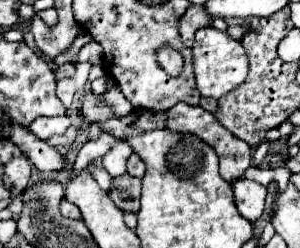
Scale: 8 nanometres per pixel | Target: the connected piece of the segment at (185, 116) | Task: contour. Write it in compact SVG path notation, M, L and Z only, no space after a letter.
M177 103L175 107L171 107L167 111L169 115L169 121L167 121L167 129L171 131L187 131L187 133L195 133L199 135L199 139L207 141L215 153L219 155L219 173L225 181L235 181L239 179L247 167L251 167L251 145L243 143L239 137L235 137L231 131L227 131L217 119L215 115L211 115L209 111L201 109L201 107L191 107L187 103Z

